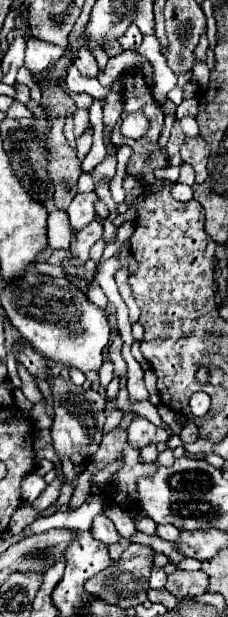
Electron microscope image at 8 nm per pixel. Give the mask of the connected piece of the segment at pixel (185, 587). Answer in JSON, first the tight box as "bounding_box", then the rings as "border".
{"bounding_box":[166,570,208,598],"border":[[[178,570],[176,574],[168,576],[166,590],[176,598],[200,596],[200,594],[204,594],[208,590],[208,576],[202,570],[198,570],[198,572]]]}

